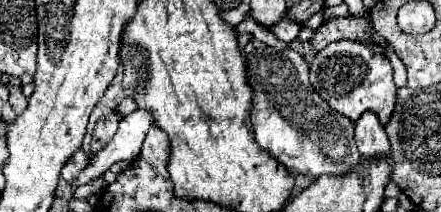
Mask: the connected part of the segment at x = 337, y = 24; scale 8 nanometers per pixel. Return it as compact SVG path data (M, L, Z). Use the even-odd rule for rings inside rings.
M334 18L328 24L320 26L312 38L312 46L316 50L326 48L330 42L336 40L356 40L356 38L366 38L370 40L372 34L372 24L368 22L368 18Z

